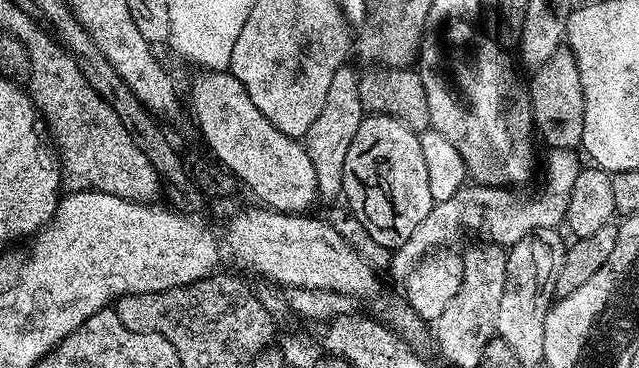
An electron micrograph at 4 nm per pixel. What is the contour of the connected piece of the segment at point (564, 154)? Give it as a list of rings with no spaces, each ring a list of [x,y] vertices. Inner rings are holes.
[[[556,148],[549,150],[550,158],[546,161],[546,186],[535,197],[525,201],[521,192],[501,185],[479,185],[467,183],[462,186],[452,199],[436,201],[432,211],[412,231],[412,239],[393,250],[390,261],[390,273],[398,279],[404,279],[422,262],[428,253],[441,250],[449,241],[454,241],[465,229],[474,233],[483,233],[483,238],[493,244],[509,247],[524,239],[524,235],[535,233],[537,229],[557,229],[565,222],[568,201],[572,195],[573,184],[584,167],[578,153],[572,149]]]

